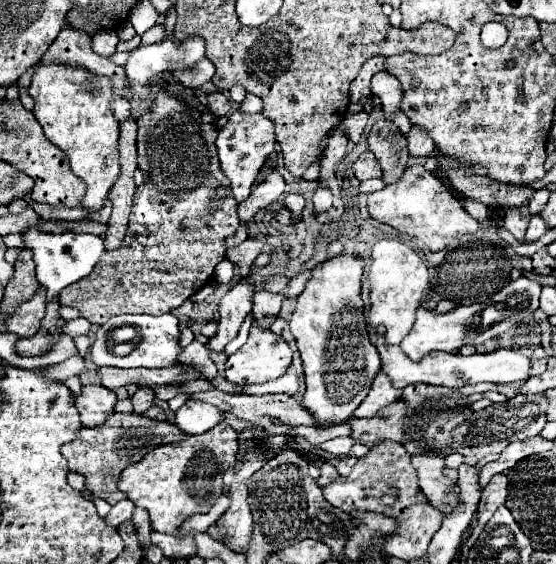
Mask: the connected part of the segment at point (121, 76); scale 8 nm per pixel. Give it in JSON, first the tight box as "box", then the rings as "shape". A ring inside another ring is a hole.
{"box":[18,26,130,98],"shape":[[[64,26],[62,32],[58,34],[58,38],[56,38],[54,44],[52,44],[52,52],[50,52],[50,54],[44,54],[38,64],[30,66],[30,68],[20,76],[20,80],[18,80],[20,90],[30,86],[34,68],[38,68],[40,64],[46,66],[46,64],[52,62],[52,64],[68,64],[68,66],[74,66],[74,68],[86,68],[86,70],[92,70],[94,74],[106,76],[106,78],[110,78],[116,94],[120,94],[120,96],[124,96],[124,98],[130,98],[128,90],[124,90],[124,88],[128,86],[128,78],[126,78],[124,66],[116,66],[116,64],[110,62],[108,58],[98,56],[98,54],[92,50],[90,40],[92,40],[92,38],[90,38],[86,32],[76,30],[76,28],[72,28],[72,26]]]}

